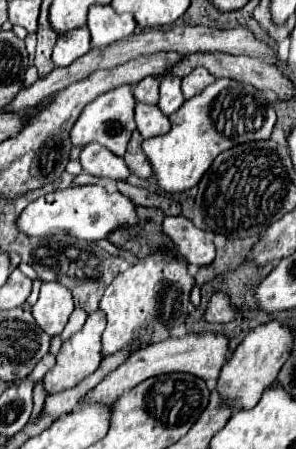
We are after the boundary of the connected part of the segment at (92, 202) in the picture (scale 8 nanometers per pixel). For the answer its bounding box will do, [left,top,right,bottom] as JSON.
[18,185,138,239]

